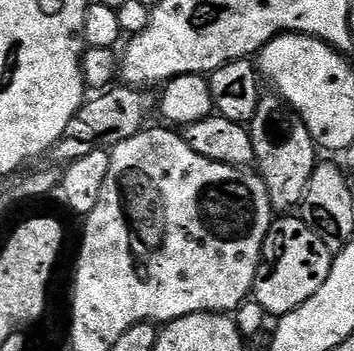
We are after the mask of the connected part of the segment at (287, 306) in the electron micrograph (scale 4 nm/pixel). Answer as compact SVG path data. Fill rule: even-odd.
M282 216L271 222L264 240L262 259L252 291L253 301L266 309L267 315L281 316L300 308L304 300L320 292L320 284L328 280L332 255L330 250L298 216Z

